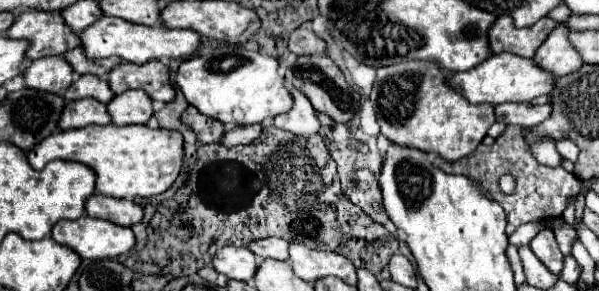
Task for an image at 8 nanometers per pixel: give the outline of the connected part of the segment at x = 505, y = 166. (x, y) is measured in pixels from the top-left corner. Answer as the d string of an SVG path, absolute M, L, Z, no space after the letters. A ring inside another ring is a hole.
M508 126L506 132L492 146L480 144L474 150L474 154L452 162L452 166L442 156L434 156L434 164L444 172L464 174L476 180L478 184L482 184L492 194L492 198L504 208L506 218L508 218L508 226L506 226L508 236L526 222L560 216L566 208L568 196L576 196L580 192L580 184L570 172L566 172L564 168L548 168L544 164L538 164L538 160L530 152L530 146L522 138L522 126ZM502 174L512 174L518 180L516 192L512 196L502 194L498 188L498 178Z

